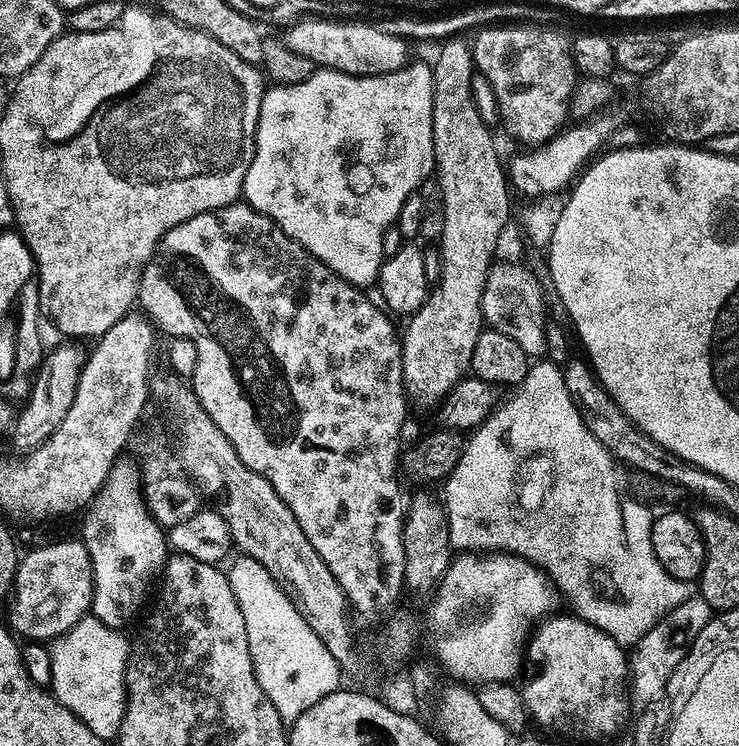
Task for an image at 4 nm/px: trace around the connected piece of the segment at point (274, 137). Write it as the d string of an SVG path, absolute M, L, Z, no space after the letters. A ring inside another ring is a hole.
M409 62L404 67L394 70L390 74L382 74L381 76L351 76L345 72L339 72L333 68L317 67L314 72L310 74L305 81L297 84L276 84L269 87L265 91L262 98L262 106L260 107L260 117L258 118L258 126L256 127L256 149L254 150L254 158L250 162L250 170L246 170L246 178L244 179L244 191L242 193L243 199L251 208L258 210L263 216L269 216L272 221L279 226L284 233L289 236L294 242L298 242L303 246L307 252L314 258L318 258L330 270L334 270L334 274L341 276L348 284L355 284L357 286L372 286L377 283L381 265L386 259L386 252L384 252L384 235L397 223L399 218L399 211L402 210L403 204L411 195L418 192L418 189L425 180L433 175L436 167L436 155L434 154L434 138L432 137L432 66L431 63L415 64Z

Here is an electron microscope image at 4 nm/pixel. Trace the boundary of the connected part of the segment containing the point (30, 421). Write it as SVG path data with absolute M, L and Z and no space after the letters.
M60 342L56 349L49 351L45 355L43 364L33 382L32 394L23 405L24 413L15 417L10 428L12 440L17 444L17 449L31 450L37 448L66 418L66 410L74 402L74 394L78 390L78 378L84 369L84 363L88 361L89 349L83 348L80 342Z

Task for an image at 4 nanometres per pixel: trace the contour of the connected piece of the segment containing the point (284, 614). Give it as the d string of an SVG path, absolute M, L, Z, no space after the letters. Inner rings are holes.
M243 554L237 557L227 565L226 571L238 610L242 610L242 618L246 618L246 642L250 646L258 686L262 686L266 698L274 702L281 720L294 721L341 687L341 665L336 663L334 654L326 650L322 638L306 626L306 618L298 614L294 602L290 602L266 566Z

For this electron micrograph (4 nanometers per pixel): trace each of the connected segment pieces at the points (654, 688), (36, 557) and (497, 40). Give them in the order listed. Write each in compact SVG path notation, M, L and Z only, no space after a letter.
M698 594L686 598L682 606L674 606L630 652L630 696L637 705L648 706L651 700L663 701L664 691L678 666L688 657L694 638L706 630L712 621L714 610Z
M80 538L60 540L57 544L44 544L33 552L25 551L20 557L20 565L16 571L16 613L10 624L21 637L32 642L51 642L63 632L68 632L83 616L89 615L92 607L92 589L94 573L92 559L88 556L87 548Z
M520 22L515 26L517 28L481 27L475 33L476 41L473 39L470 44L472 58L476 61L477 72L494 86L500 124L508 127L514 139L528 144L524 146L539 146L561 131L566 124L564 119L570 116L570 101L578 85L573 41L555 32L552 26L537 26L532 22Z

